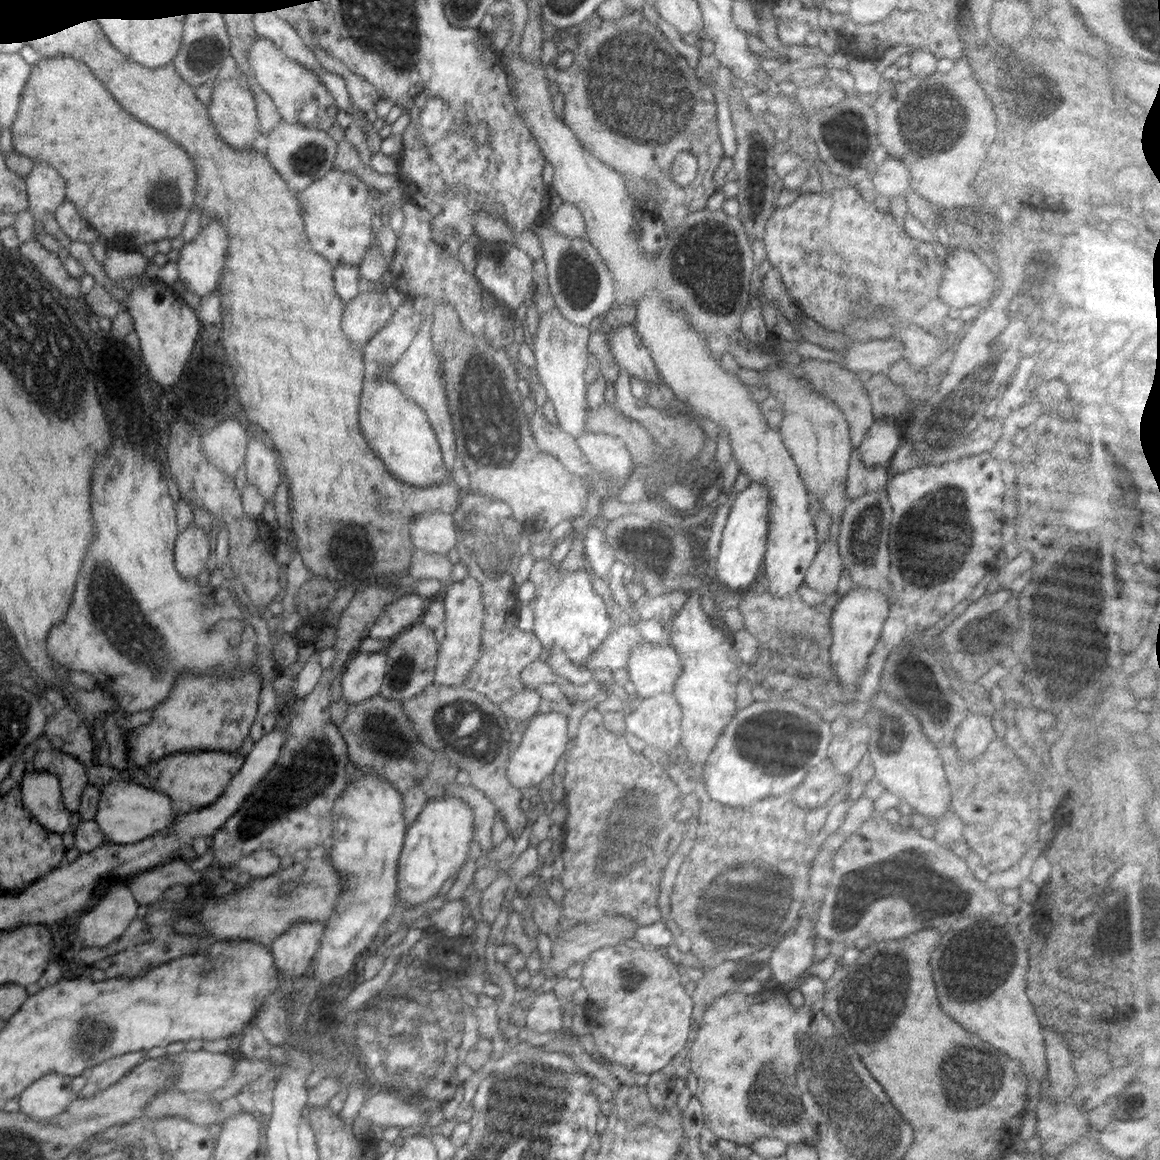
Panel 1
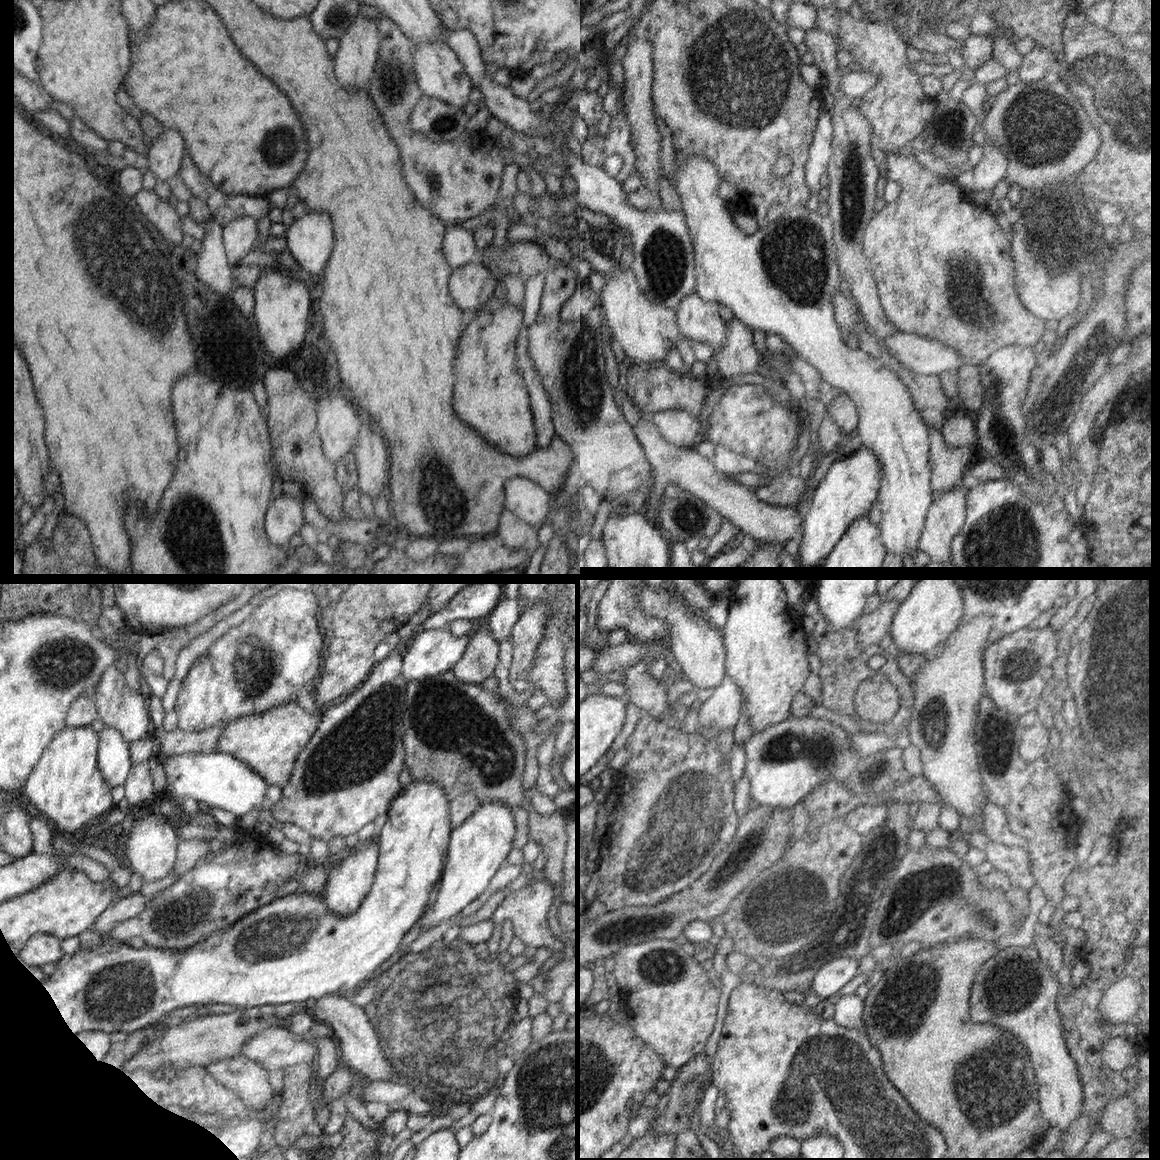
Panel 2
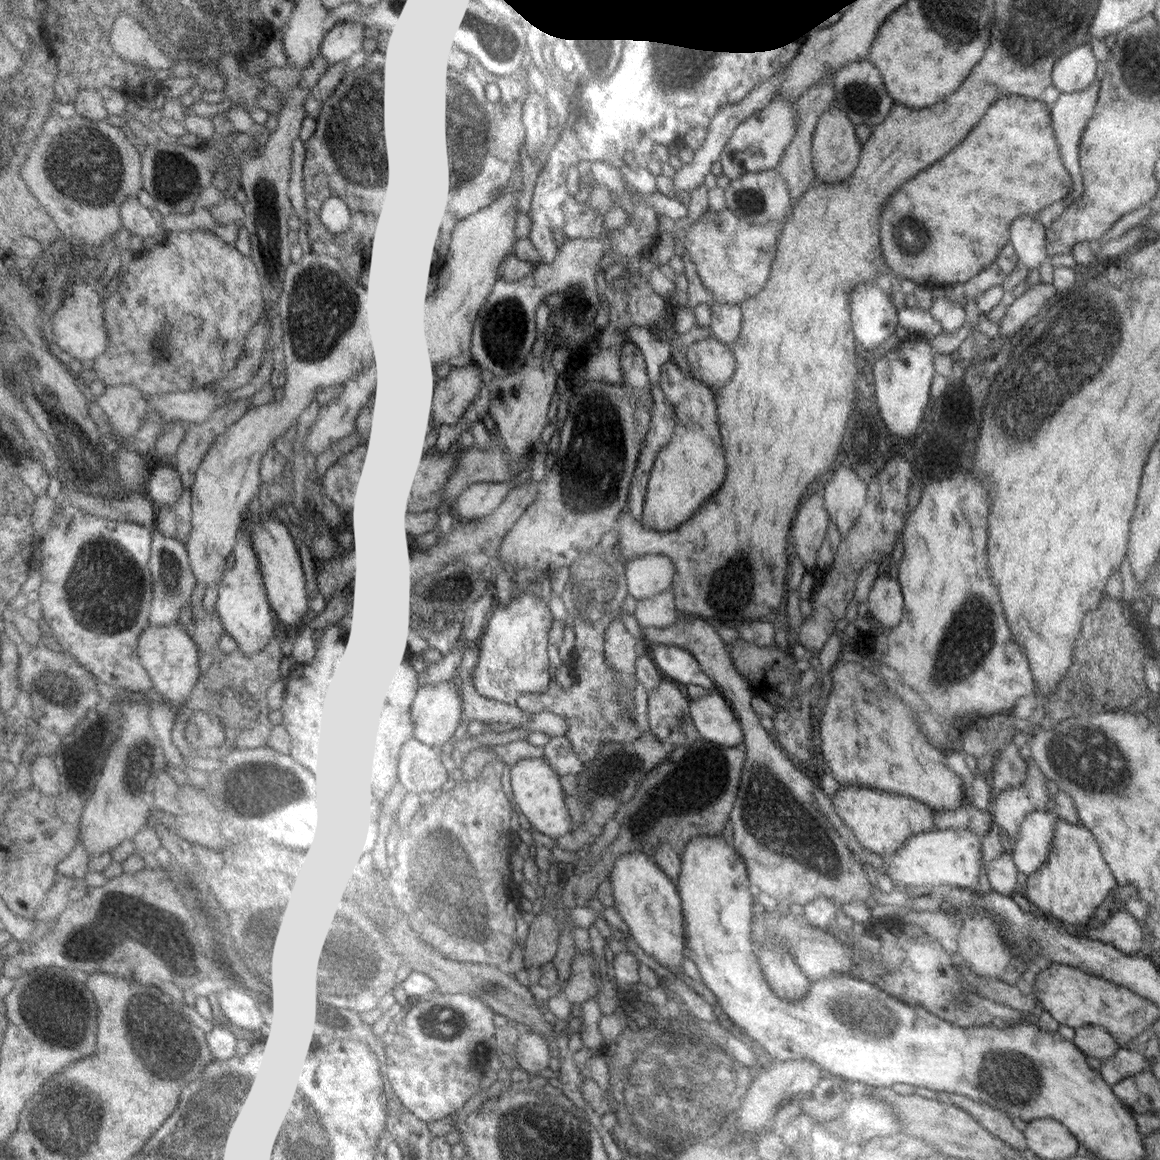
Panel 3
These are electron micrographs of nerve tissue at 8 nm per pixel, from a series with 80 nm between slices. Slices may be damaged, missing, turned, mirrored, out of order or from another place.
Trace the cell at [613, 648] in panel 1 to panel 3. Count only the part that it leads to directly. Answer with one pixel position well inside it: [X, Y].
[475, 708]

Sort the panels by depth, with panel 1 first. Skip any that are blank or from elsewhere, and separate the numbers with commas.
1, 3, 2

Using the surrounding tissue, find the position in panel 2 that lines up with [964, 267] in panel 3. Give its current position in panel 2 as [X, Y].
[229, 176]

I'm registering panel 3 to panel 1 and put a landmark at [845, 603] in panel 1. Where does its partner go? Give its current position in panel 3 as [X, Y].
[183, 649]

